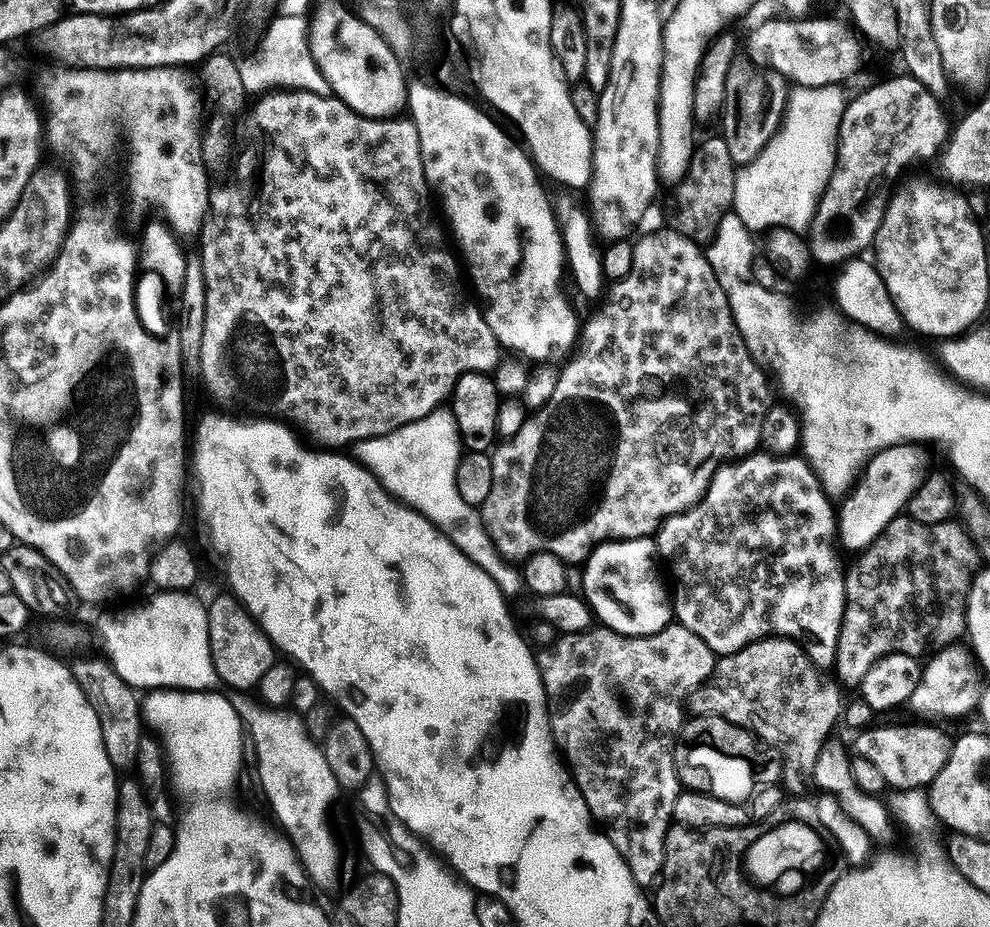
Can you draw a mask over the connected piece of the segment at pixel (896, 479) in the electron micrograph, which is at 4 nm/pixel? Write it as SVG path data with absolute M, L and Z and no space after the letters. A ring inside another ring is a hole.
M905 442L883 448L875 452L871 460L864 465L862 475L853 483L850 491L843 497L844 505L838 508L838 544L841 549L860 554L871 547L886 530L886 526L895 516L907 509L908 499L918 490L924 481L924 452L917 443Z

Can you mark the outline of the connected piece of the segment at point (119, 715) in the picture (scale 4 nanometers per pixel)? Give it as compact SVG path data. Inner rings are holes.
M103 655L80 656L71 661L74 682L86 694L90 706L94 706L94 714L98 714L98 726L102 726L102 746L106 746L106 758L110 758L112 767L123 770L137 761L139 742L142 735L142 700L137 689L131 688L121 676L113 670Z

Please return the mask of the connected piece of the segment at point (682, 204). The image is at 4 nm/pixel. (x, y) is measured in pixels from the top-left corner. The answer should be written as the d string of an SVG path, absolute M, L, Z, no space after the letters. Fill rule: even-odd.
M723 135L708 136L704 141L699 141L692 154L692 161L688 172L684 174L683 180L671 189L672 192L672 224L671 231L690 238L695 244L707 246L711 244L716 236L718 226L733 211L732 203L736 200L736 172L738 166L734 158L730 158L730 144Z

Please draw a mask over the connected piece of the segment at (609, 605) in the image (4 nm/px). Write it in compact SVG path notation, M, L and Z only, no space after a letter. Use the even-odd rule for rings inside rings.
M649 537L637 540L609 540L592 549L583 561L582 595L592 607L592 615L603 627L623 636L649 636L662 630L673 619L670 592L656 577L656 545Z

